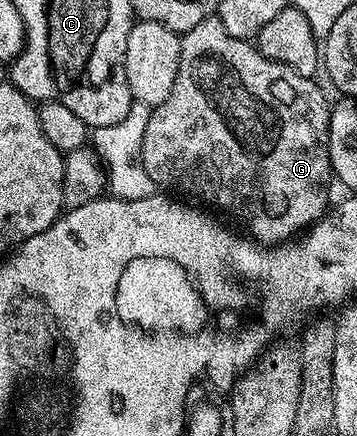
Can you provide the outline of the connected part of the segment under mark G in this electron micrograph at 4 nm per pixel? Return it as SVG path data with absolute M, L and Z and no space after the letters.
M220 17L195 24L195 28L181 34L179 72L171 96L149 112L141 153L147 176L151 176L154 187L162 191L176 192L198 203L206 202L201 204L238 218L250 230L246 231L262 244L287 242L300 235L318 222L331 206L331 102L315 83L313 78L304 78L287 68L287 64L263 56L252 41L231 36L231 32L223 28Z

